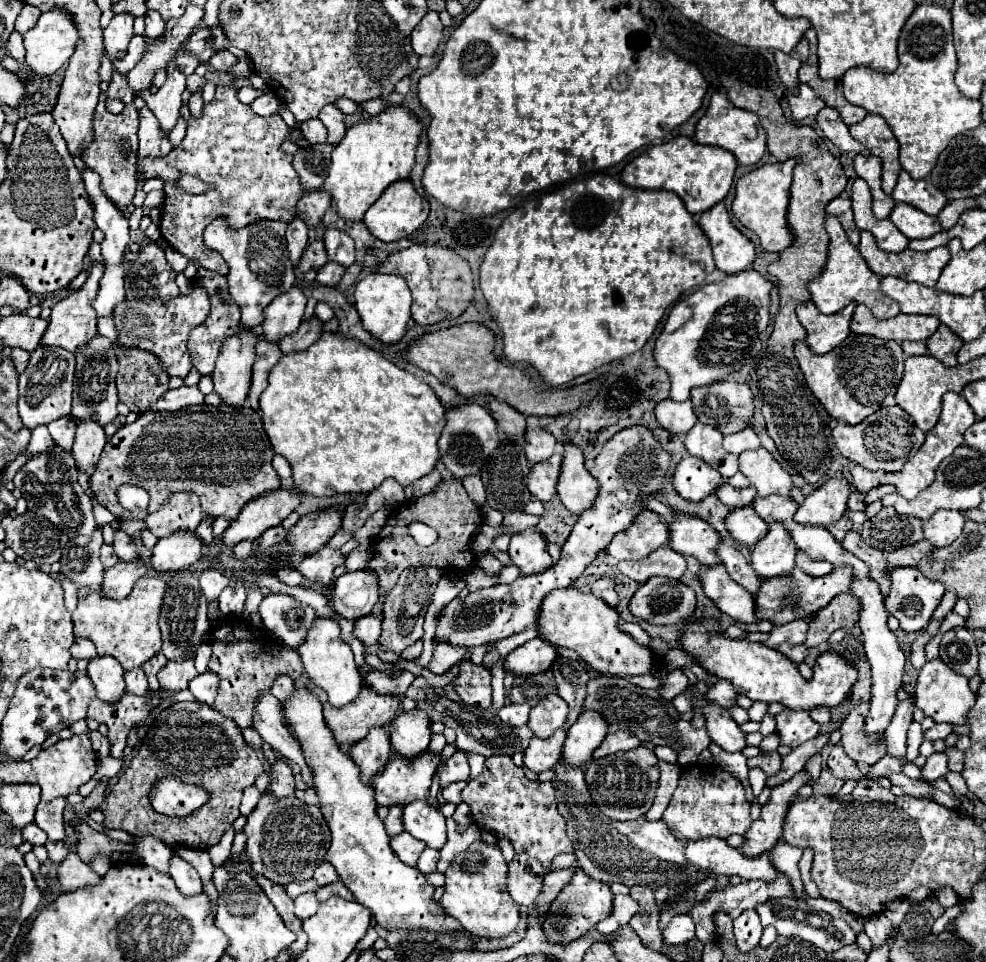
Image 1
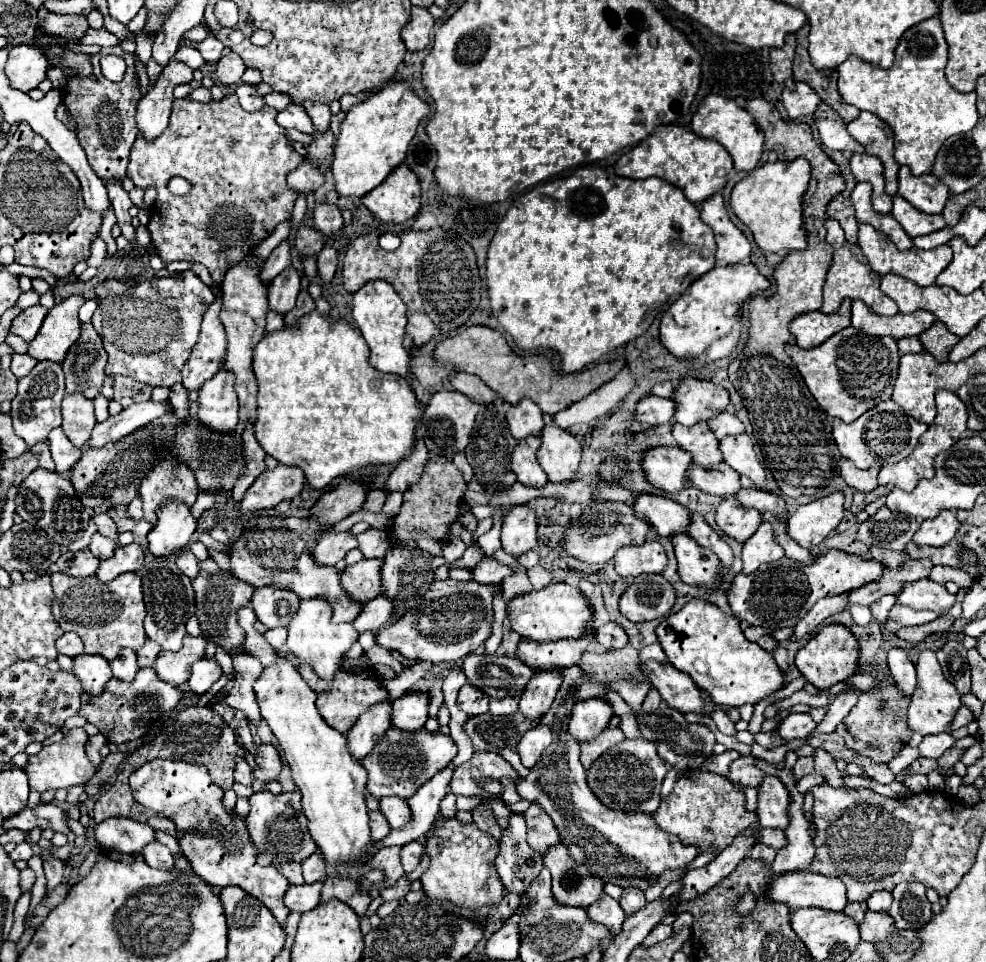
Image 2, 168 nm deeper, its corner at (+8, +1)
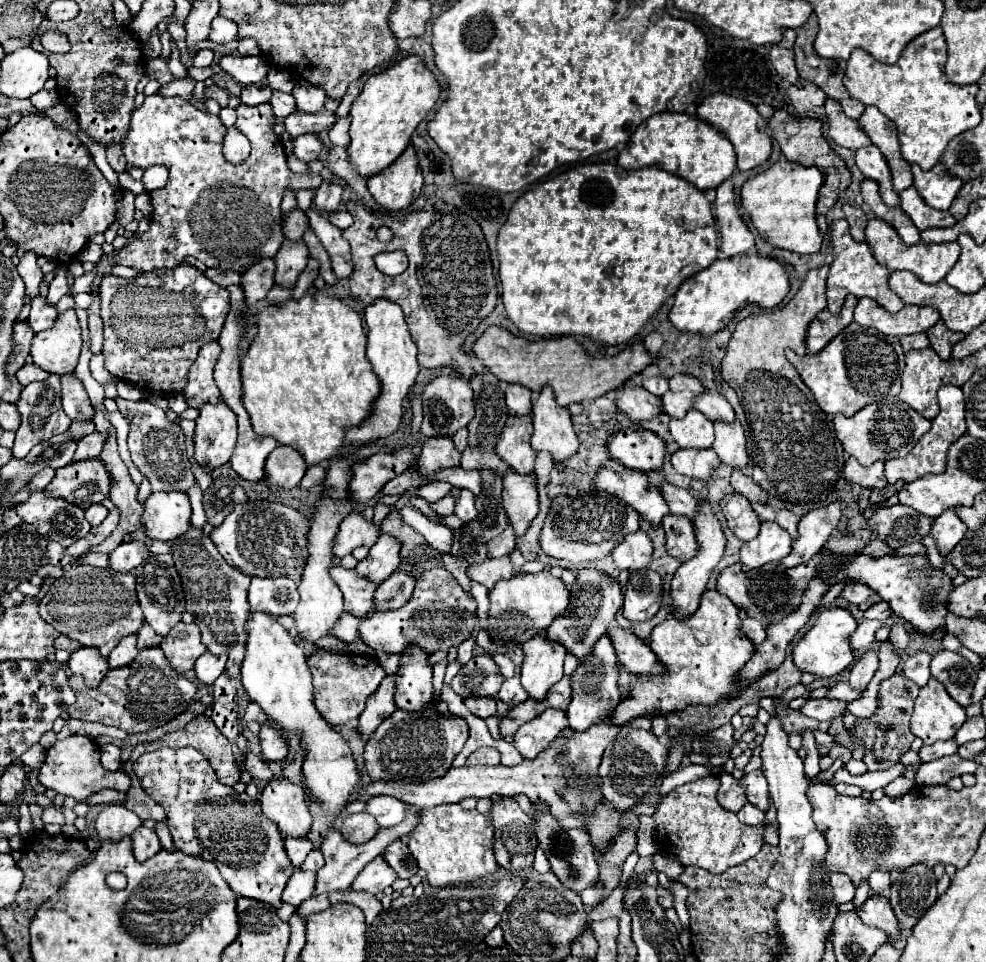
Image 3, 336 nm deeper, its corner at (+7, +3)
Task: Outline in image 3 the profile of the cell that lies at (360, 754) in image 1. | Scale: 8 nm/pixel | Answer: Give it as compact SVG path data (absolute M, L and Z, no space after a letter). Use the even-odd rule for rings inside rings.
M385 676L385 680L381 680L377 692L373 692L373 696L369 696L367 706L363 710L363 714L359 716L359 732L363 736L363 740L369 738L371 732L375 732L375 728L397 710L395 700L395 676Z

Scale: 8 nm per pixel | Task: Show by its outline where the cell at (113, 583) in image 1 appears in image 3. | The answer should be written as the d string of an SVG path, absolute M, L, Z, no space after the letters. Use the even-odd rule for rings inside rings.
M139 540L123 542L111 552L109 568L115 572L131 572L147 558L149 558L149 550L145 542L139 542Z

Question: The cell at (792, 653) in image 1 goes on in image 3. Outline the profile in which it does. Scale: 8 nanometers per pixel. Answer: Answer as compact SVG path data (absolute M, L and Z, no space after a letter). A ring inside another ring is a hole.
M745 618L741 624L741 630L745 632L745 636L753 642L753 644L761 644L765 640L765 626L753 618Z

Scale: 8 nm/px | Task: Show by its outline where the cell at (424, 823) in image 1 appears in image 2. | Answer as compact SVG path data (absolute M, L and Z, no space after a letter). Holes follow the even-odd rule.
M382 798L380 800L380 812L386 816L388 824L396 830L404 828L408 824L408 818L412 818L412 812L408 810L408 802L404 798Z

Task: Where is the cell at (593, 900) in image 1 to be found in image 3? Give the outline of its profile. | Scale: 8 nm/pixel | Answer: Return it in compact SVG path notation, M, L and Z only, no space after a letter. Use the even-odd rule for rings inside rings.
M533 804L533 820L535 820L535 834L539 840L539 846L545 850L547 860L551 862L553 874L573 892L581 892L583 888L595 886L597 876L599 876L599 866L597 866L597 856L593 850L593 844L589 840L589 834L585 830L577 828L563 828L551 814L549 808L543 804Z

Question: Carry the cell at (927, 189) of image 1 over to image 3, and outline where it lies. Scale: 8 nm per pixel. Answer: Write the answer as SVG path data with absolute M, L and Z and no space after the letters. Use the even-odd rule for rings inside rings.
M941 162L927 172L913 164L913 176L915 188L919 190L923 200L937 210L949 210L953 198L963 186L963 180L959 176L951 176L951 172Z

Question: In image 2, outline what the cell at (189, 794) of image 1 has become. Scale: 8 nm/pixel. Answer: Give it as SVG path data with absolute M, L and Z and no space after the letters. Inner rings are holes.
M152 760L130 776L130 788L136 802L148 810L168 816L178 830L188 832L180 836L178 844L200 878L204 878L210 886L240 886L258 898L282 926L286 924L290 914L284 906L284 894L290 886L288 880L278 870L256 864L256 848L248 836L244 820L238 820L222 808L224 792L212 782L204 766L174 760Z

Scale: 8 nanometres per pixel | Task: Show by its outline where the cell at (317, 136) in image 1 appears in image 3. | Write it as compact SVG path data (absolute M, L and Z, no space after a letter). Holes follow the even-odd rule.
M273 90L273 96L271 96L269 104L271 104L271 110L277 118L287 118L289 114L295 112L293 96L285 94L285 92L279 92L279 90Z

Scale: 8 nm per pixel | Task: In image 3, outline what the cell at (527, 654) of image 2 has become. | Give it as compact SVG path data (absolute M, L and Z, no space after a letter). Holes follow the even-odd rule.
M593 568L577 570L575 582L569 586L569 592L571 592L569 612L565 612L565 616L559 616L557 620L553 620L547 636L549 636L549 640L563 644L569 654L583 660L585 654L589 654L589 650L593 650L595 642L601 636L605 636L609 626L613 624L615 614L621 610L621 604L623 604L623 592L621 592L621 584L613 576L609 576L607 572L601 572L601 570L593 570Z

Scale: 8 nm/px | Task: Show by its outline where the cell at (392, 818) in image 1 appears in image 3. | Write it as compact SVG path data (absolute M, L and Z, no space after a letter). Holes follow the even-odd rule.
M367 812L345 816L341 824L341 834L351 844L365 844L365 840L371 840L377 832L379 832L379 826L375 818Z

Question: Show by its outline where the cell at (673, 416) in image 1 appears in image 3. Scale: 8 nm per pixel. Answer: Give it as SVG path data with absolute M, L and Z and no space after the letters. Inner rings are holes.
M621 388L615 396L615 404L621 412L625 412L633 422L651 420L661 414L661 398L653 396L645 388Z

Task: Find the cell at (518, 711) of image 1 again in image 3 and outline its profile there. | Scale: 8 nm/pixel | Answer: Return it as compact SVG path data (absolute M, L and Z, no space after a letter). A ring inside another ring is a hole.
M513 676L513 678L509 678L509 680L503 682L503 686L501 686L501 690L499 690L499 698L501 698L505 704L509 704L509 706L517 706L517 704L525 702L525 700L529 698L529 694L527 694L525 688L521 686L519 676Z

